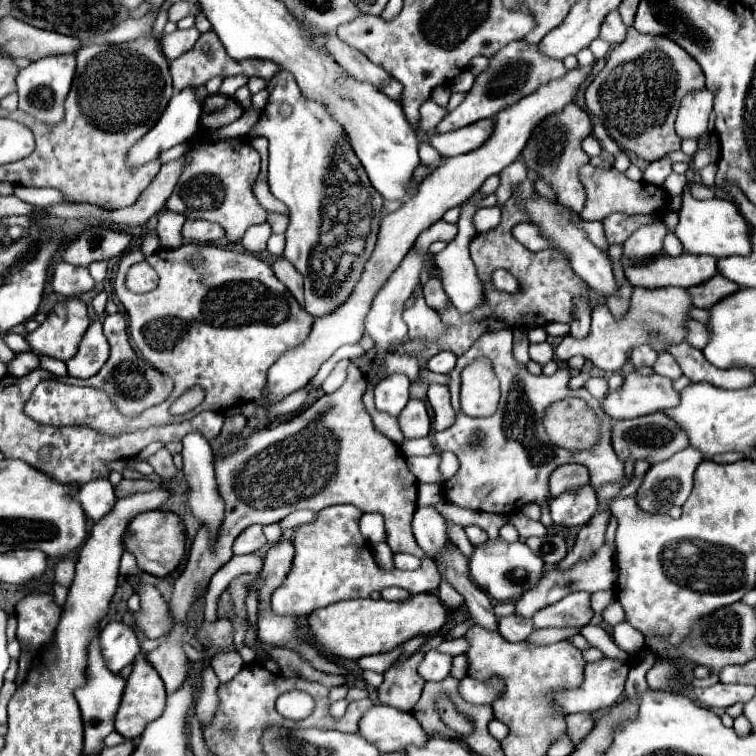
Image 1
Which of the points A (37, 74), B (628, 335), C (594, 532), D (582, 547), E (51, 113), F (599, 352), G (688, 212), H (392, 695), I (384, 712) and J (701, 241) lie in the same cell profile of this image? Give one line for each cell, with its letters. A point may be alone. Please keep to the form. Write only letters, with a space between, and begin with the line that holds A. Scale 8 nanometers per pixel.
A E
B F
C D
G J
H
I

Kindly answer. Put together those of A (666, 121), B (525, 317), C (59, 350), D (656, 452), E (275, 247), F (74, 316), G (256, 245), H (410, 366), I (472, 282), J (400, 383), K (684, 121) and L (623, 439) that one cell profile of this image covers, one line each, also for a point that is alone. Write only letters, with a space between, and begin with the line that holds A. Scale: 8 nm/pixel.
A
B
C F
D L
E
G
H
I
J
K

